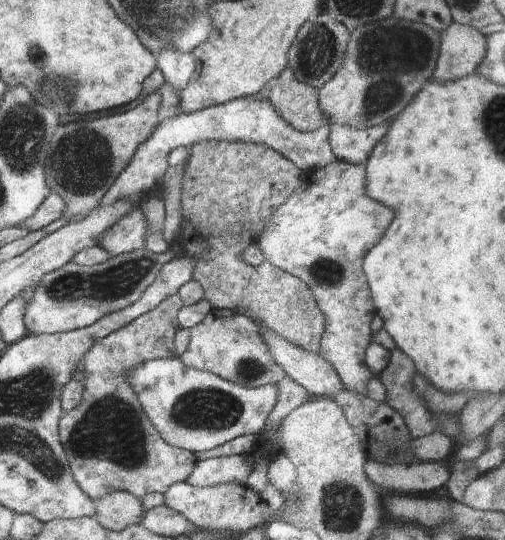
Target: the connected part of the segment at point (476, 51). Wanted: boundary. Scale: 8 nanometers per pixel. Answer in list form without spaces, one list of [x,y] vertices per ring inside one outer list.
[[[452,22],[440,34],[440,49],[431,81],[455,80],[475,73],[487,47],[488,38],[479,29]]]

